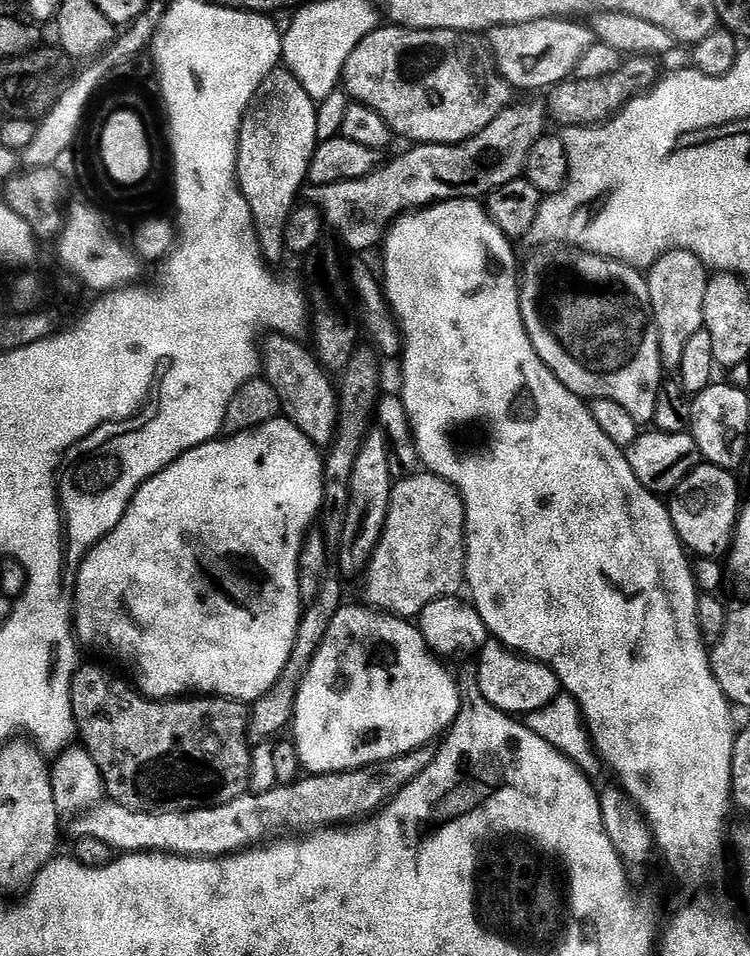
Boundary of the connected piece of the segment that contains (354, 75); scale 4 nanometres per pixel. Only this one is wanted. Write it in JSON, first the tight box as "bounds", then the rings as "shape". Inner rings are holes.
{"bounds":[342,26,513,144],"shape":[[[379,26],[368,37],[362,39],[358,46],[355,46],[354,52],[346,60],[342,88],[355,103],[366,106],[378,113],[397,137],[405,136],[406,139],[412,140],[408,142],[415,142],[416,144],[462,144],[466,140],[474,138],[474,134],[486,130],[486,126],[490,126],[490,122],[494,122],[494,118],[498,118],[498,114],[502,114],[502,110],[513,103],[513,89],[501,79],[490,59],[489,53],[486,51],[485,45],[481,41],[479,44],[476,41],[479,39],[475,35],[466,32],[455,32],[454,30],[418,30],[417,28],[401,28],[399,26],[387,27]]]}

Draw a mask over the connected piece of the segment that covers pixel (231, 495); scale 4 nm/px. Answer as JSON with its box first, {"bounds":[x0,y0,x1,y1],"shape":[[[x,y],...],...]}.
{"bounds":[74,418,324,702],"shape":[[[277,418],[266,422],[261,428],[255,428],[252,432],[240,432],[237,436],[228,436],[227,438],[217,438],[209,444],[198,446],[194,450],[190,450],[186,454],[182,454],[170,466],[166,466],[166,470],[162,470],[154,478],[150,478],[142,485],[132,496],[130,506],[126,510],[126,514],[122,518],[122,522],[118,522],[118,526],[114,526],[114,530],[109,536],[93,544],[88,550],[87,556],[80,563],[80,573],[76,575],[76,598],[74,601],[74,635],[81,645],[84,644],[88,648],[93,648],[96,652],[101,652],[104,656],[109,656],[112,660],[117,660],[130,677],[131,683],[141,696],[163,702],[173,698],[188,698],[193,694],[203,694],[208,698],[239,698],[244,702],[254,702],[266,690],[270,690],[270,686],[274,686],[274,682],[278,682],[278,674],[282,674],[282,670],[286,666],[286,661],[290,659],[290,650],[294,650],[294,638],[298,634],[298,626],[300,625],[300,617],[302,615],[302,605],[300,602],[300,591],[298,590],[298,570],[300,569],[300,551],[304,546],[304,537],[313,527],[311,525],[317,523],[318,517],[321,515],[324,507],[324,461],[321,449],[314,443],[310,442],[310,438],[306,438],[306,434],[302,434],[302,430],[298,430],[298,426],[294,426],[288,420]]]}

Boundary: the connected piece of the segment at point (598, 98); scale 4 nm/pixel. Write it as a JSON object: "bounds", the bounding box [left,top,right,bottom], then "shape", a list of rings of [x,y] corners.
{"bounds":[546,56,658,128],"shape":[[[647,56],[628,58],[614,72],[597,80],[569,78],[547,93],[546,112],[560,123],[570,128],[586,128],[607,124],[628,105],[628,101],[651,89],[658,79],[655,59]]]}

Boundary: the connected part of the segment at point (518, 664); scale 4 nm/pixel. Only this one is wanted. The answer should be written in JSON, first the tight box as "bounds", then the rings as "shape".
{"bounds":[475,639,561,718],"shape":[[[489,639],[479,652],[480,658],[475,664],[483,703],[494,706],[513,718],[524,718],[534,710],[542,710],[550,702],[554,702],[556,696],[561,695],[560,680],[555,672],[536,660],[529,660],[519,652],[505,648],[499,640]]]}

